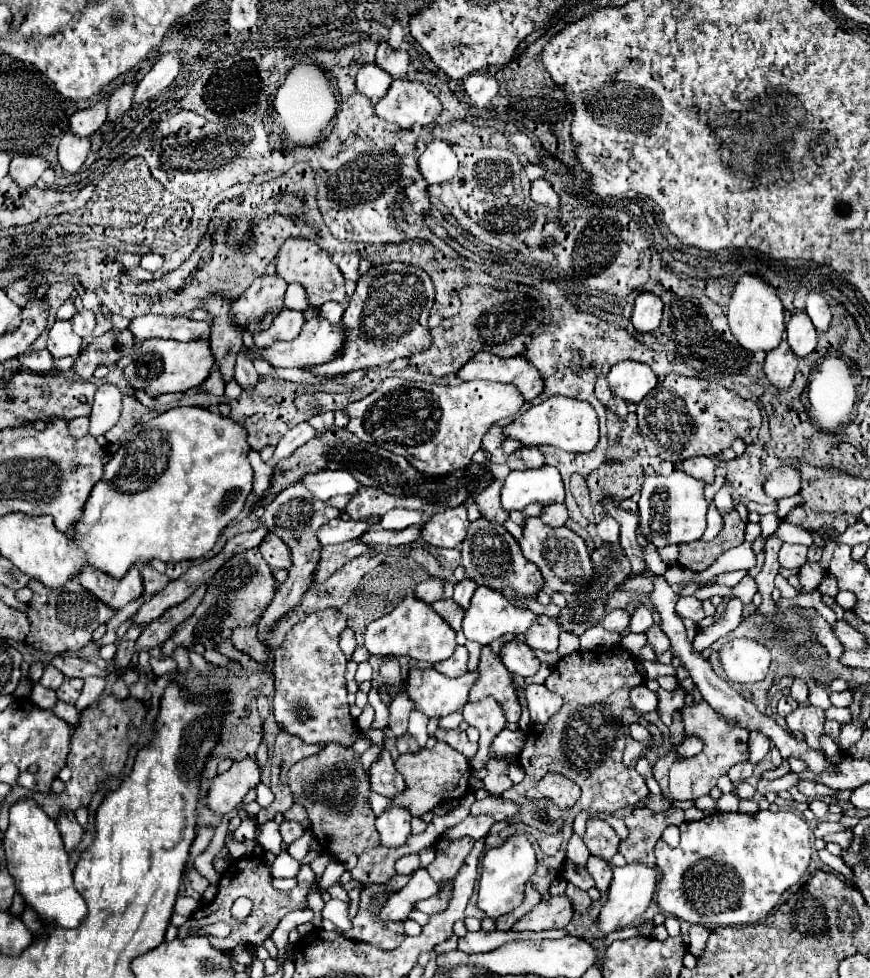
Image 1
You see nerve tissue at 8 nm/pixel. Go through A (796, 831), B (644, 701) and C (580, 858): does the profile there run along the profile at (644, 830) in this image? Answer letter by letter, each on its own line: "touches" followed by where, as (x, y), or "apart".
A: touches (654, 849)
B: apart
C: apart

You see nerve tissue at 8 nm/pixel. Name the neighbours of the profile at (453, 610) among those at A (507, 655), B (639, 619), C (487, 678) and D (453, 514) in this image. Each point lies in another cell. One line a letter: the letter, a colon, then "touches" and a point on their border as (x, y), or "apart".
A: apart
B: apart
C: apart
D: apart

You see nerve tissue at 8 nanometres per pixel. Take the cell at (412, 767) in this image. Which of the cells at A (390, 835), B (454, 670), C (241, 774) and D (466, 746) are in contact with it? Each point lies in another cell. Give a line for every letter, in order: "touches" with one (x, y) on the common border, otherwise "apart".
A: touches (403, 805)
B: apart
C: apart
D: touches (455, 749)

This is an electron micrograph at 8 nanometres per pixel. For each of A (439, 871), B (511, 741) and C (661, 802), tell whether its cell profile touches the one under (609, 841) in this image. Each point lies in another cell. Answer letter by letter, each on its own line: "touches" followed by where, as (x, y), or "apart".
A: apart
B: apart
C: apart

